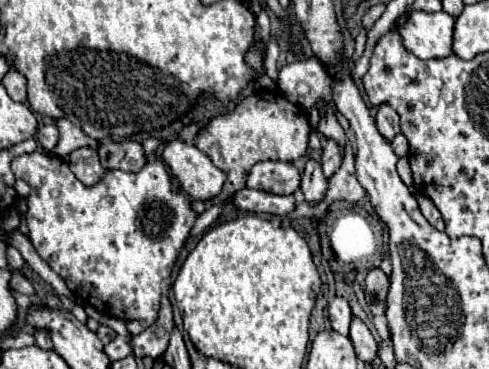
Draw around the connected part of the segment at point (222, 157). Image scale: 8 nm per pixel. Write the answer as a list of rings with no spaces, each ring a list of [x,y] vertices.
[[[257,91],[235,105],[231,113],[217,115],[209,121],[203,135],[195,139],[195,145],[211,155],[215,167],[227,173],[227,181],[221,193],[209,201],[191,201],[191,209],[195,213],[203,213],[205,209],[225,203],[235,191],[245,187],[247,173],[259,161],[297,161],[307,153],[309,147],[309,119],[307,111],[287,101],[281,93],[275,91]]]

